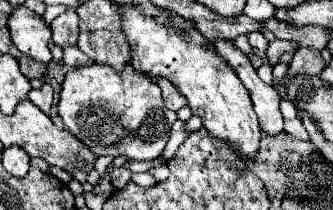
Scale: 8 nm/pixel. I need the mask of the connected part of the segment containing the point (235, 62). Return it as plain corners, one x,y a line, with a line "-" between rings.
219,39
213,45
215,45
215,51
219,55
223,55
223,59
229,63
229,67
237,73
237,77
249,91
261,129
271,137
279,135
283,131
283,117
279,111
281,97
279,97
277,89
259,79
255,67
247,59
247,55
243,51
239,51
231,39

